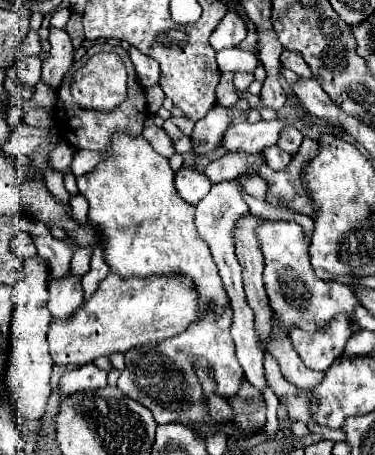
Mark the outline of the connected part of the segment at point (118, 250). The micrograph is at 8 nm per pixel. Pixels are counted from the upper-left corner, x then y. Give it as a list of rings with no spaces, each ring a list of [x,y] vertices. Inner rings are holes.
[[[127,133],[113,135],[103,153],[107,159],[99,161],[91,173],[77,177],[77,187],[79,193],[89,201],[89,221],[95,223],[95,227],[103,237],[105,263],[119,277],[149,277],[149,275],[169,275],[169,273],[189,275],[195,281],[197,291],[205,303],[215,301],[225,305],[227,295],[221,277],[217,273],[217,267],[213,263],[211,251],[197,233],[193,223],[195,207],[179,197],[173,183],[175,171],[169,167],[169,161],[163,155],[159,155],[145,137],[141,135],[133,137]]]

